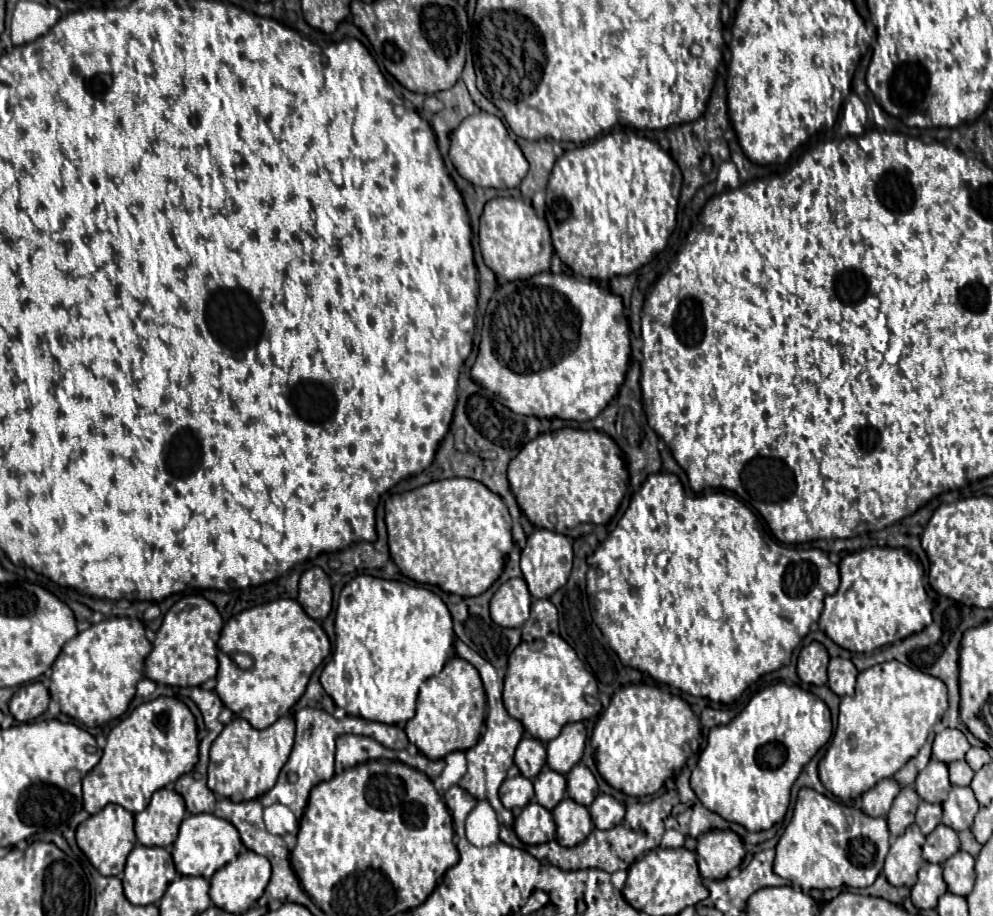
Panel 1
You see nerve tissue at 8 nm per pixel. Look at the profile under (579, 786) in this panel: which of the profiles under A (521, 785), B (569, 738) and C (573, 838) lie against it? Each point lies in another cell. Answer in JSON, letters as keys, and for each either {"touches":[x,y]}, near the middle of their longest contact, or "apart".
{"A":"apart","B":{"touches":[571,768]},"C":{"touches":[575,801]}}

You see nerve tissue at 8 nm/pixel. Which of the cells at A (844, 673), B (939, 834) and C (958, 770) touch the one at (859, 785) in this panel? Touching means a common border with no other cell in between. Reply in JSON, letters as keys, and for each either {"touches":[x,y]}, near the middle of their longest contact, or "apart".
{"A":{"touches":[854,688]},"B":"apart","C":"apart"}

